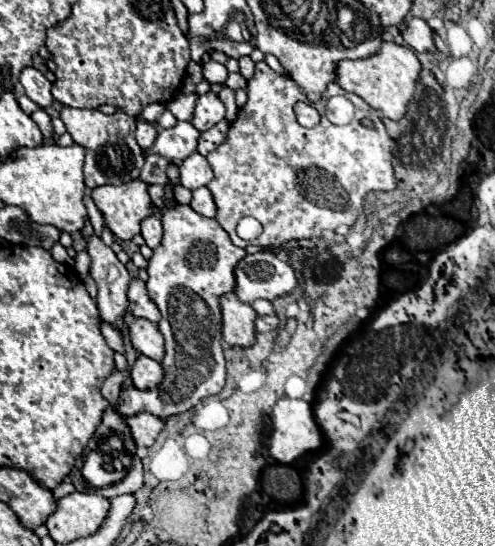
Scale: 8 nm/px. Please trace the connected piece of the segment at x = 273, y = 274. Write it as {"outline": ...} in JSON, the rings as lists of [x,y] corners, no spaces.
{"outline":[[[265,250],[257,254],[247,254],[235,270],[237,296],[251,304],[255,300],[275,300],[291,294],[299,278],[287,260],[281,260],[275,254]]]}

